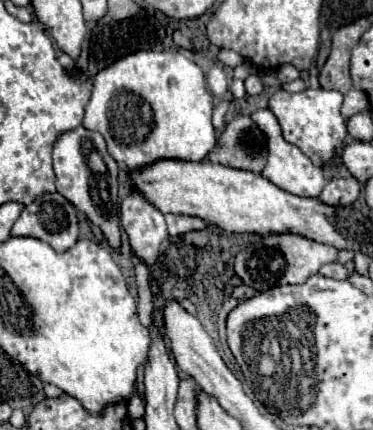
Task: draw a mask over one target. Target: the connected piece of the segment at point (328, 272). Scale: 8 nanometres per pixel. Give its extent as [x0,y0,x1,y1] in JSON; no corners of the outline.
[318,263,348,279]

